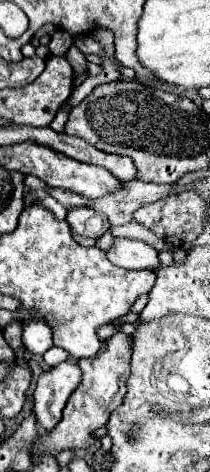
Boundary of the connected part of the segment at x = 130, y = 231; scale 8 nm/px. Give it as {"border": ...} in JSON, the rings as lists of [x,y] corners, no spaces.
{"border":[[[126,224],[126,226],[118,226],[118,228],[110,228],[108,230],[114,238],[118,238],[118,236],[122,236],[122,238],[130,238],[130,240],[142,240],[142,242],[146,242],[146,244],[150,244],[152,248],[156,248],[158,252],[160,250],[170,250],[172,252],[172,248],[168,248],[160,238],[156,238],[150,230],[146,230],[146,228],[142,228],[142,224]]]}

